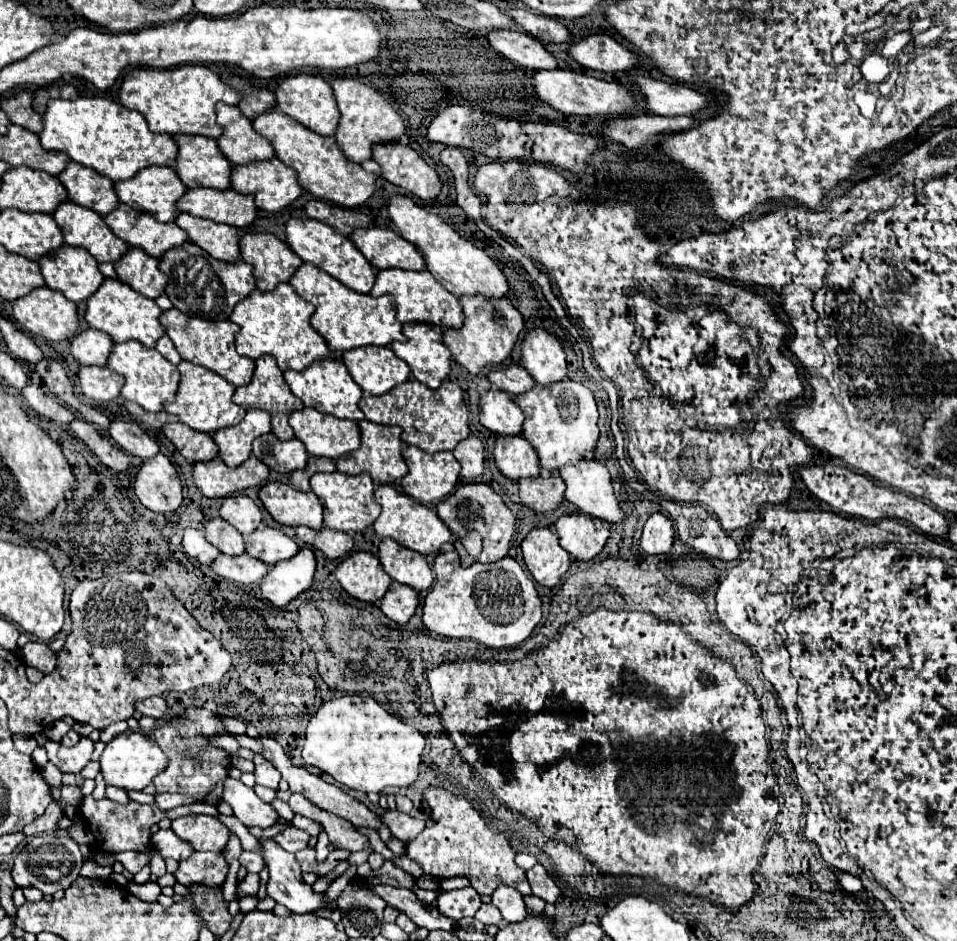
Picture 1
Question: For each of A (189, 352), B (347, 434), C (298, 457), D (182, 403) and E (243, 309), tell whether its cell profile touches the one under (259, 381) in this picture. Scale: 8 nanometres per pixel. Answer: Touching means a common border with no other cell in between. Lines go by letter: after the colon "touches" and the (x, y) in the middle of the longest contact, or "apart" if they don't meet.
A: touches (251, 378)
B: touches (290, 424)
C: touches (280, 439)
D: touches (236, 403)
E: touches (274, 358)

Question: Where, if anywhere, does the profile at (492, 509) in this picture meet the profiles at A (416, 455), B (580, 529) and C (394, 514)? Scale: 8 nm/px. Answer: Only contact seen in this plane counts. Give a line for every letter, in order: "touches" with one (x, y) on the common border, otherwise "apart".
A: touches (449, 494)
B: apart
C: touches (456, 533)

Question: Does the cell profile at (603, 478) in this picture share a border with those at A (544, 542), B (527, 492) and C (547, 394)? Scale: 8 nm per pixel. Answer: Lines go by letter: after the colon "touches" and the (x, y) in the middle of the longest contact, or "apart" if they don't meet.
A: apart
B: touches (564, 484)
C: touches (571, 465)

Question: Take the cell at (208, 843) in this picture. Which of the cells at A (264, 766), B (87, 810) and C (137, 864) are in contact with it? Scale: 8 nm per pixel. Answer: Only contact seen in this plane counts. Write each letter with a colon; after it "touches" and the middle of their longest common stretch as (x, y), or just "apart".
A: apart
B: touches (194, 814)
C: apart

